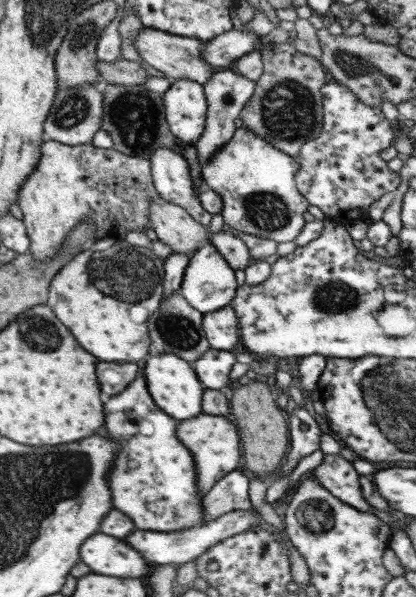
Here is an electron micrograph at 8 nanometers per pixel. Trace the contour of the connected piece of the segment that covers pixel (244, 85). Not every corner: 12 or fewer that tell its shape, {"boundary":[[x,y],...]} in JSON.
{"boundary":[[234,67],[204,84],[205,132],[195,143],[202,168],[234,137],[256,82]]}

